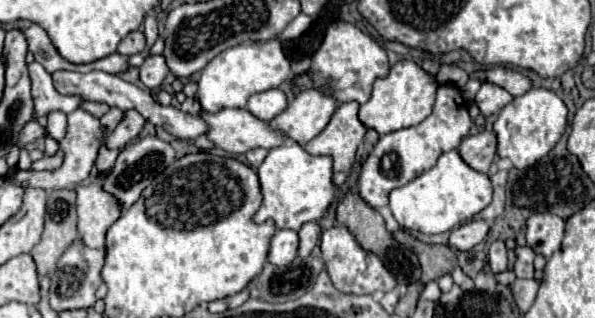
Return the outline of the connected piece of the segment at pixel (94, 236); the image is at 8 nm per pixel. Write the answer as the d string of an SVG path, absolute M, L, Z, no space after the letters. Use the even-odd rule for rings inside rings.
M102 182L78 184L76 190L77 228L90 248L104 248L106 230L120 218L122 204L102 188Z

